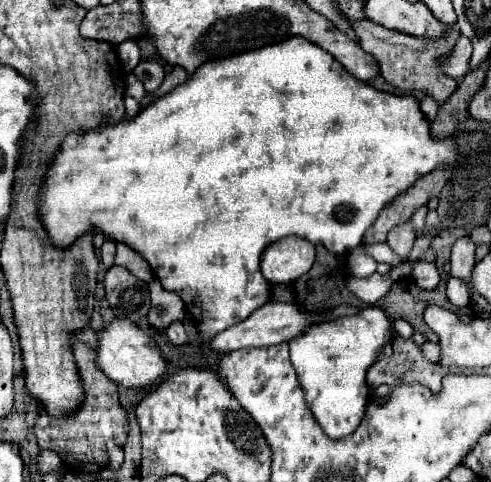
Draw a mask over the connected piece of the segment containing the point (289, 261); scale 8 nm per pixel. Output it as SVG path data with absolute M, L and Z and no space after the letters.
M287 236L265 248L261 272L271 284L289 284L307 274L315 262L315 246L299 236Z

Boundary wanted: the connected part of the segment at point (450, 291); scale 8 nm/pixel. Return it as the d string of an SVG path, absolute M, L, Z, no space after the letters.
M449 278L447 280L447 298L453 306L465 308L471 304L471 297L467 292L467 284L459 278Z

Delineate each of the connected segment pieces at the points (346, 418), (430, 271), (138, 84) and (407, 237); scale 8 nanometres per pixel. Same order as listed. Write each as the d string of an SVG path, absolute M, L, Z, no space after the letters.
M365 308L357 316L343 316L333 322L323 322L323 324L311 326L305 334L295 336L289 342L291 362L299 374L299 382L305 390L307 404L311 406L317 422L321 424L321 428L325 430L327 436L343 438L343 436L351 434L357 428L357 424L363 420L363 412L365 412L365 404L367 404L367 396L369 396L365 374L367 374L367 368L373 364L373 360L379 356L379 350L389 342L391 332L393 332L391 322L387 320L387 316L381 308Z
M413 262L414 282L423 289L432 290L439 284L439 271L433 264L427 262Z
M129 74L127 76L127 94L133 96L137 102L141 102L145 98L145 88L143 88L143 82L135 78L135 74Z
M411 220L397 224L397 228L391 228L391 232L387 234L387 244L399 254L399 256L409 256L413 242L415 242L417 234L415 228L411 224Z

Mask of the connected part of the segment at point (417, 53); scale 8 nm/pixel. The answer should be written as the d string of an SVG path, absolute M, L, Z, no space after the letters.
M361 20L361 22L353 22L353 30L359 38L359 44L365 52L373 54L381 66L381 76L393 84L395 88L403 88L403 90L419 90L429 94L431 98L435 98L437 104L443 104L459 86L455 78L449 78L447 74L441 72L441 68L437 66L435 58L439 54L449 52L455 46L455 40L459 36L459 26L447 26L447 36L443 40L425 40L425 38L417 38L417 36L403 36L403 32L395 32L395 30L387 30L371 20Z

